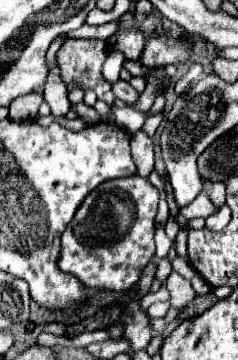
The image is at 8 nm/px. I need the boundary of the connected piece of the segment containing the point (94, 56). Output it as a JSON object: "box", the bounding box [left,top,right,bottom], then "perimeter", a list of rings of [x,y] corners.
{"box":[58,39,114,107],"perimeter":[[[68,39],[58,51],[58,67],[68,91],[92,89],[100,101],[114,107],[112,85],[102,77],[106,45],[106,39]]]}

